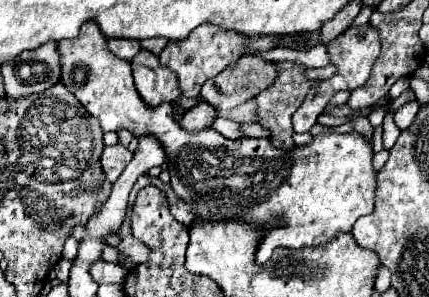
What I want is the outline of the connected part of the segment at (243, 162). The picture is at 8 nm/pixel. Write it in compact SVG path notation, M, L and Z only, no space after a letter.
M83 24L81 34L75 40L61 40L57 44L63 60L61 60L61 82L69 92L87 108L91 116L101 122L103 132L119 132L129 130L137 138L153 136L163 144L165 156L169 162L171 186L175 194L191 204L195 214L193 224L217 220L217 222L245 222L261 228L261 240L255 252L255 262L265 264L275 248L317 248L329 244L341 232L351 232L353 224L373 212L373 194L375 194L375 172L373 172L373 146L357 132L349 134L321 134L315 136L313 144L301 146L295 150L277 150L271 146L267 138L241 138L229 140L223 134L205 128L203 132L187 132L181 130L173 118L173 108L169 102L161 102L159 106L147 106L139 92L135 90L131 66L127 60L121 60L111 54L107 48L107 38L99 32L97 24Z

